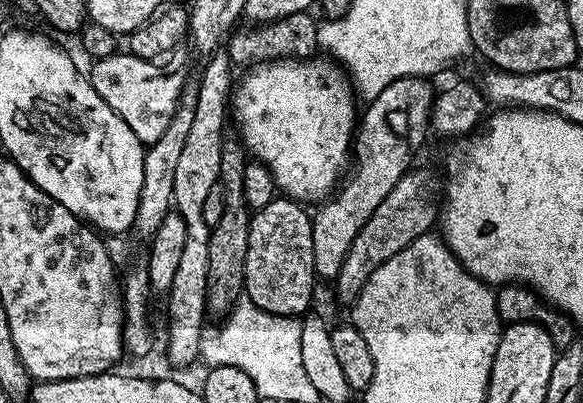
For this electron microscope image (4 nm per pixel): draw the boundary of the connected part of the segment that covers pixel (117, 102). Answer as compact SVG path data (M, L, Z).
M177 48L155 58L141 58L129 52L116 52L107 58L99 58L88 70L92 88L100 96L100 100L144 144L154 143L164 134L176 112L181 90L184 88L190 73L190 62L186 59L185 49Z

